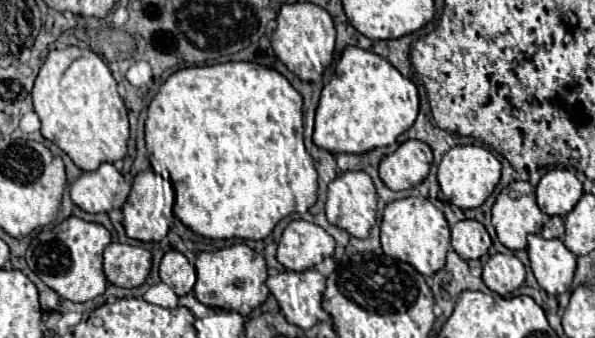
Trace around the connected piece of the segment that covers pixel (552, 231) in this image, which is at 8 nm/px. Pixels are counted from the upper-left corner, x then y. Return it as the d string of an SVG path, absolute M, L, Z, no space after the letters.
M551 216L545 222L543 232L541 232L541 236L547 238L547 240L551 240L551 238L563 238L563 234L565 234L565 228L563 228L563 218L561 216Z

